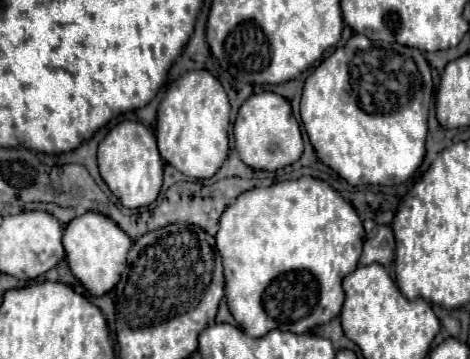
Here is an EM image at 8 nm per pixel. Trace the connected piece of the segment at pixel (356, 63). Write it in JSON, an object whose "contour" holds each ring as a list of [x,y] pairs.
{"contour":[[[353,35],[307,77],[301,121],[317,157],[345,181],[397,185],[407,181],[425,157],[431,95],[431,67],[419,49]]]}

